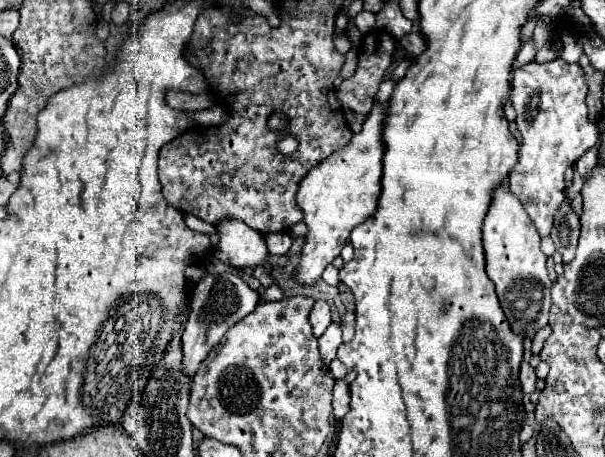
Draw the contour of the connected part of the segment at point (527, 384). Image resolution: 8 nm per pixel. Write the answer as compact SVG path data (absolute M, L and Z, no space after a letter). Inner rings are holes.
M522 362L522 366L520 366L520 384L522 384L522 392L524 392L524 394L534 392L534 382L536 382L534 368L532 368L528 362Z

